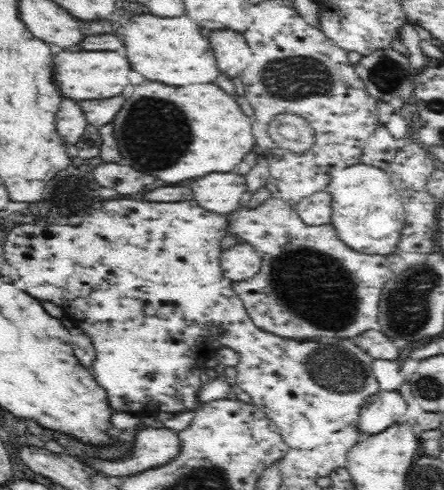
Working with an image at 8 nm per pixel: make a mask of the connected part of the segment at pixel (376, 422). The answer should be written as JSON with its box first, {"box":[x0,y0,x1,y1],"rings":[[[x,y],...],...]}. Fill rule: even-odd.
{"box":[355,391,407,438],"rings":[[[380,391],[366,396],[357,411],[355,430],[359,438],[383,432],[405,414],[407,405],[397,391]]]}

